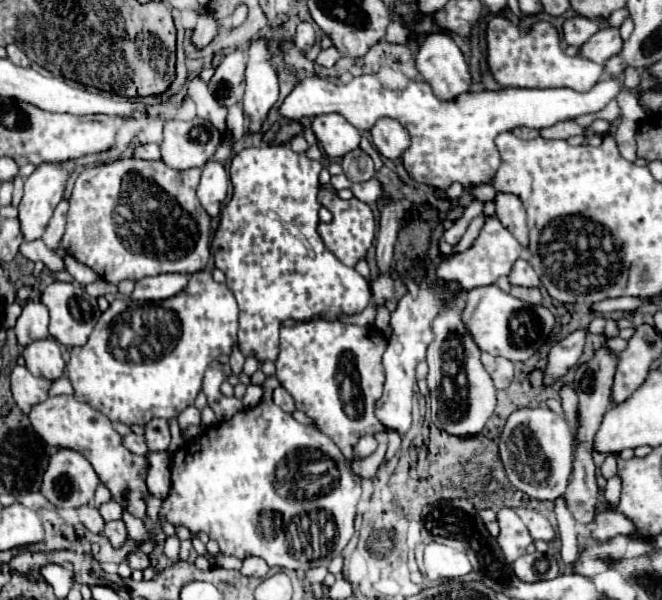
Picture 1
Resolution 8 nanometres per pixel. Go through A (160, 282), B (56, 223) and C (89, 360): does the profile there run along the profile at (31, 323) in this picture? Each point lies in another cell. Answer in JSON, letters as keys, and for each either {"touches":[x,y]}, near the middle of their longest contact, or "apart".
{"A":"apart","B":"apart","C":"apart"}

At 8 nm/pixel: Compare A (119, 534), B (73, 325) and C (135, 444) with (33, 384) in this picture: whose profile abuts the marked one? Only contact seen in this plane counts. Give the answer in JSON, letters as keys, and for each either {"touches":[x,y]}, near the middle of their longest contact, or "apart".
{"A":"apart","B":"apart","C":"apart"}

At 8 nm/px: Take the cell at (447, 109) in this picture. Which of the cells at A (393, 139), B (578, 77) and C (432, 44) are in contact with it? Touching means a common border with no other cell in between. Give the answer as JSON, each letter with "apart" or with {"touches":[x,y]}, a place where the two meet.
{"A":{"touches":[399,123]},"B":{"touches":[554,87]},"C":{"touches":[438,97]}}

